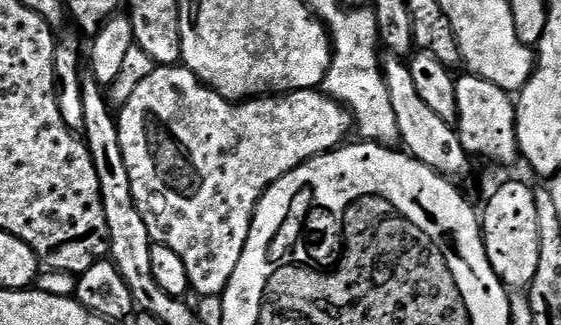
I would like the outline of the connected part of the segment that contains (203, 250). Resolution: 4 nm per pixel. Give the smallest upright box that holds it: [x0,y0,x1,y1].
[117,66,353,296]

